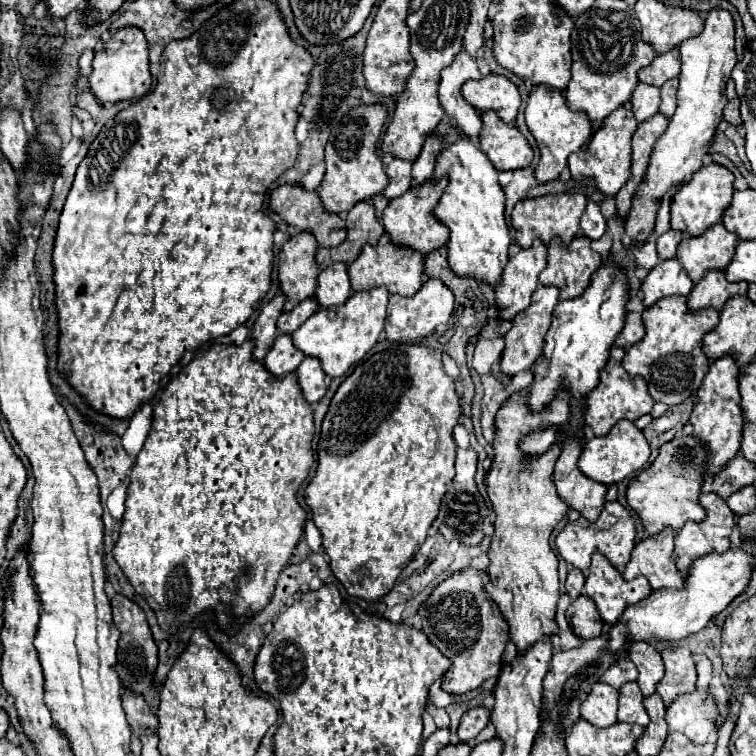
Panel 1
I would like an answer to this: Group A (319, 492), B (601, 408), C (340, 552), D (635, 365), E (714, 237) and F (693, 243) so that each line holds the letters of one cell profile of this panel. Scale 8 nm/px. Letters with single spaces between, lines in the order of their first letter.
A C
B
D
E F

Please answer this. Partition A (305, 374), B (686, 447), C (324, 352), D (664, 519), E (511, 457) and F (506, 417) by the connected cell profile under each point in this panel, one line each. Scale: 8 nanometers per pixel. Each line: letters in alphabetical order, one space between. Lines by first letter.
A
B D
C
E F

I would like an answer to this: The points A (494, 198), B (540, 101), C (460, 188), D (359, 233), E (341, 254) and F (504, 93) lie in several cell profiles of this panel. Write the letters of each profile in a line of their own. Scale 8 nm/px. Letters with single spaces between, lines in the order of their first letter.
A C
B
D E
F

